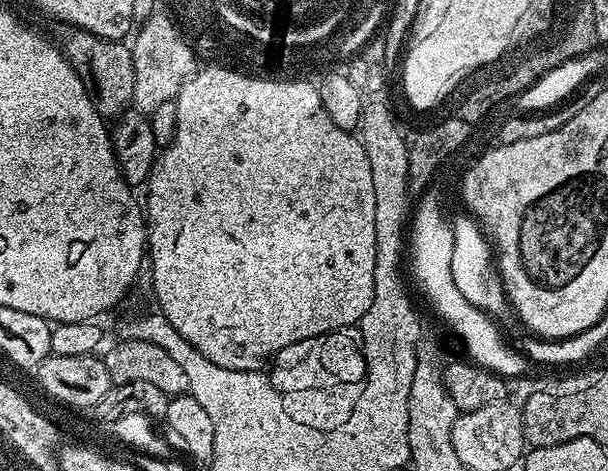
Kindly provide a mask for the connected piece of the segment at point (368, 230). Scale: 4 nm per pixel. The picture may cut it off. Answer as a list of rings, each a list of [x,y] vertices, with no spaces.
[[[220,65],[202,66],[194,71],[191,78],[181,87],[177,95],[175,106],[177,109],[177,132],[172,143],[164,148],[157,156],[157,162],[153,165],[153,172],[149,175],[147,190],[149,190],[149,207],[147,203],[147,267],[153,270],[153,295],[157,298],[160,314],[167,317],[167,321],[207,361],[215,361],[223,369],[239,369],[240,371],[255,371],[262,365],[268,364],[274,355],[277,355],[287,345],[295,345],[295,341],[303,341],[307,337],[319,337],[328,331],[343,331],[360,324],[363,313],[371,309],[371,301],[375,293],[375,185],[371,185],[371,161],[367,161],[367,153],[360,138],[354,132],[339,129],[331,117],[327,117],[327,109],[323,109],[321,92],[317,87],[311,89],[307,86],[298,86],[290,79],[286,84],[259,83],[243,77],[243,73],[237,73],[231,68]]]

